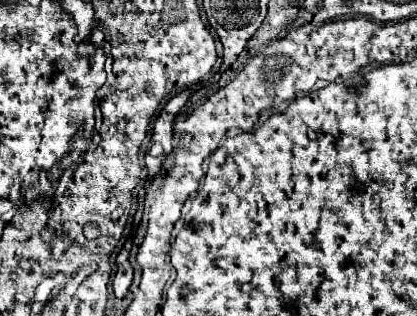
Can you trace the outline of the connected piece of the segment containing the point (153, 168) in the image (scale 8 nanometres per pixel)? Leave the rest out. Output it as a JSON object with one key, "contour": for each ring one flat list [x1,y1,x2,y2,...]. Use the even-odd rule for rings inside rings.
{"contour":[[149,153,145,156,146,167,148,167,148,179,146,183,151,183,154,175,160,174,162,160,158,157,153,157]]}

